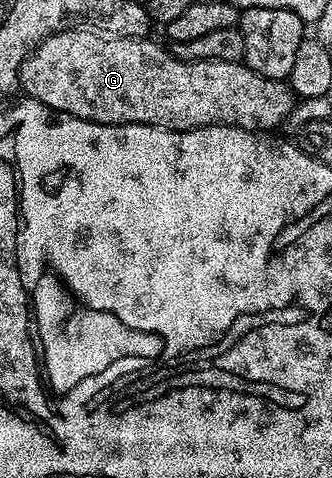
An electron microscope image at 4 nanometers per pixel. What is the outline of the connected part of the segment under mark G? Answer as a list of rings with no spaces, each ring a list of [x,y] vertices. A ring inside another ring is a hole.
[[[89,28],[62,30],[59,34],[48,36],[39,46],[34,47],[25,64],[18,69],[18,85],[23,95],[35,98],[37,102],[43,102],[48,108],[59,110],[61,114],[70,114],[74,118],[83,118],[89,122],[112,124],[113,126],[123,126],[125,122],[131,122],[132,124],[144,124],[145,126],[160,126],[163,130],[194,130],[198,126],[223,125],[239,126],[245,130],[270,132],[275,129],[273,126],[280,125],[294,110],[296,95],[285,81],[260,76],[242,62],[185,62],[176,55],[171,54],[165,45],[157,46],[156,43],[150,41],[149,37],[115,38]]]

